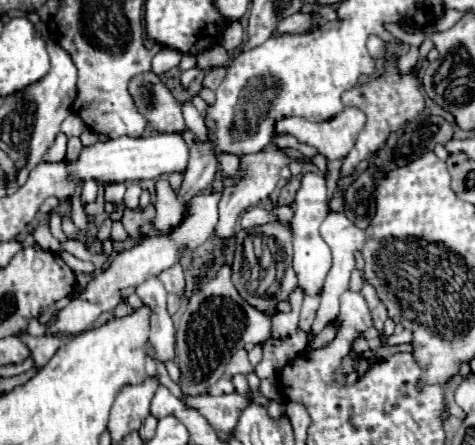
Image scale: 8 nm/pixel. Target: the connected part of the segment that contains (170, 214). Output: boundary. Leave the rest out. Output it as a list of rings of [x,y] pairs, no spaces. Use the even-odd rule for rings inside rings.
[[[158,179],[158,181],[154,183],[154,195],[156,195],[156,201],[154,201],[156,219],[154,219],[152,225],[154,225],[158,231],[166,233],[166,231],[170,231],[172,227],[176,227],[176,225],[182,221],[186,205],[176,201],[174,189],[170,187],[168,181],[162,181],[162,179]]]

